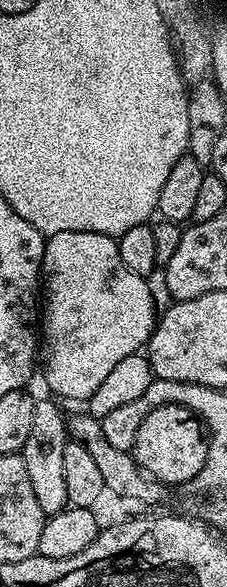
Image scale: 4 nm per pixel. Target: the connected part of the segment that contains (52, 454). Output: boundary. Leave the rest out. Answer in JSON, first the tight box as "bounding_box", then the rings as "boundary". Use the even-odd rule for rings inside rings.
{"bounding_box":[19,399,71,517],"boundary":[[[48,399],[36,401],[31,431],[19,453],[23,458],[23,466],[27,466],[31,491],[39,502],[39,510],[43,510],[46,517],[54,516],[55,513],[70,507],[63,467],[63,449],[71,442],[67,435],[67,416],[66,413],[61,413],[62,405],[56,399]]]}

